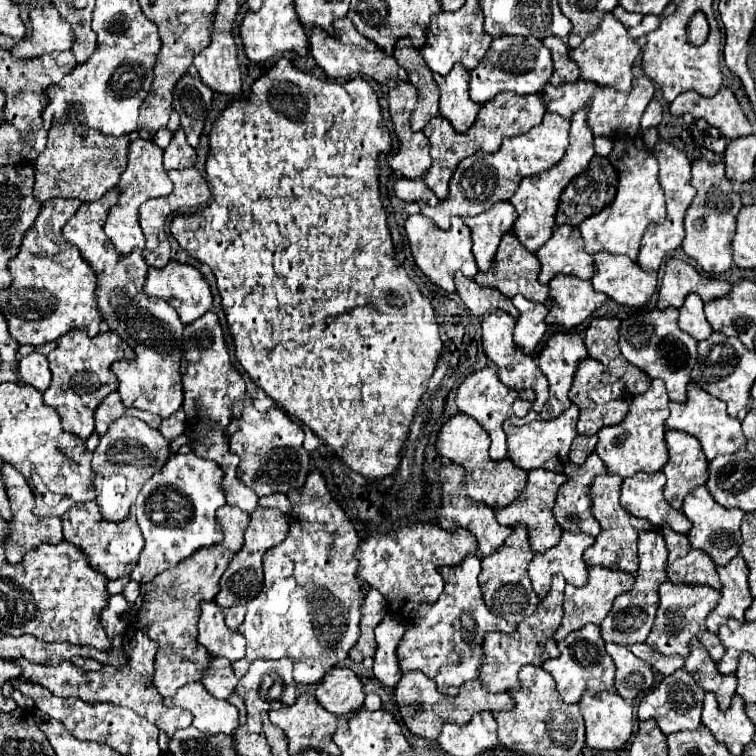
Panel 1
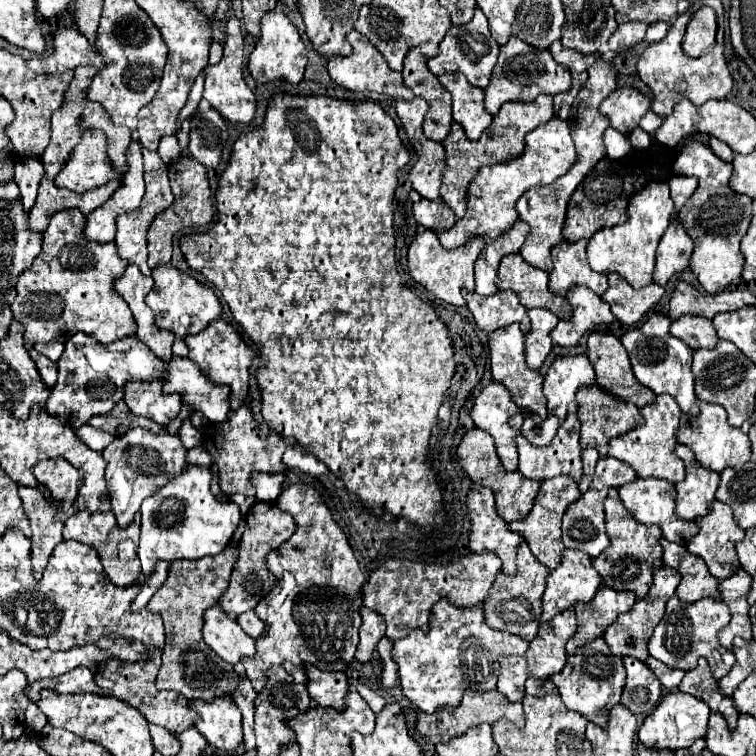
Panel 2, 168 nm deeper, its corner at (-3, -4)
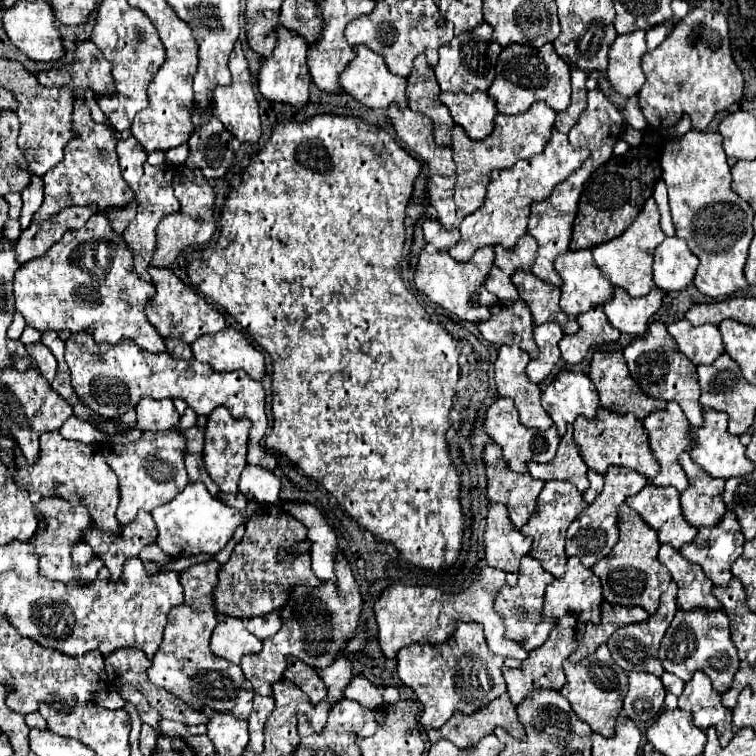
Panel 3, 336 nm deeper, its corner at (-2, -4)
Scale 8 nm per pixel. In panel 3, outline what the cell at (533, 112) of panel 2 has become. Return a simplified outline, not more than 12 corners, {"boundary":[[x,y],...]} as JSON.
{"boundary":[[555,110],[497,114],[485,140],[453,128],[457,218],[485,198],[489,174],[539,154]]}

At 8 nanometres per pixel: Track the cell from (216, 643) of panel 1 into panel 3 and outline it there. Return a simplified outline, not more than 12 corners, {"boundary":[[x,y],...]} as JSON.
{"boundary":[[217,614],[211,652],[233,664],[261,650],[239,618]]}

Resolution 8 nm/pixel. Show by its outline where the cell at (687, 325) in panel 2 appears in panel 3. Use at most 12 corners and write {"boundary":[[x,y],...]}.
{"boundary":[[687,320],[667,330],[693,364],[725,352],[717,326]]}

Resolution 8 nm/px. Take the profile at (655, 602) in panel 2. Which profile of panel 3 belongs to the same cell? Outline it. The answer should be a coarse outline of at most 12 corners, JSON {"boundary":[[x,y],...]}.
{"boundary":[[677,584],[645,622],[621,626],[607,646],[623,670],[663,674],[659,642],[677,612]]}

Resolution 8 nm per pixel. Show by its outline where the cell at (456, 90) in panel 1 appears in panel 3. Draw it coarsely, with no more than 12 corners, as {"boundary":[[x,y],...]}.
{"boundary":[[441,92],[471,140],[491,134],[497,110],[485,94]]}

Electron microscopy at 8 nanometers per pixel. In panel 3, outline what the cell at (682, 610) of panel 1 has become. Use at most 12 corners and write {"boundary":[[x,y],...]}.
{"boundary":[[677,610],[659,660],[723,694],[739,668],[723,610]]}

